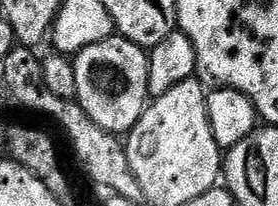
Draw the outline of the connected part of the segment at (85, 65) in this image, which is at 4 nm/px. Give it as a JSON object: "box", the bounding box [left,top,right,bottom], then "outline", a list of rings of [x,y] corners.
{"box":[74,36,149,135],"outline":[[[121,36],[110,37],[74,54],[74,100],[108,135],[126,135],[141,119],[149,104],[149,53]]]}

